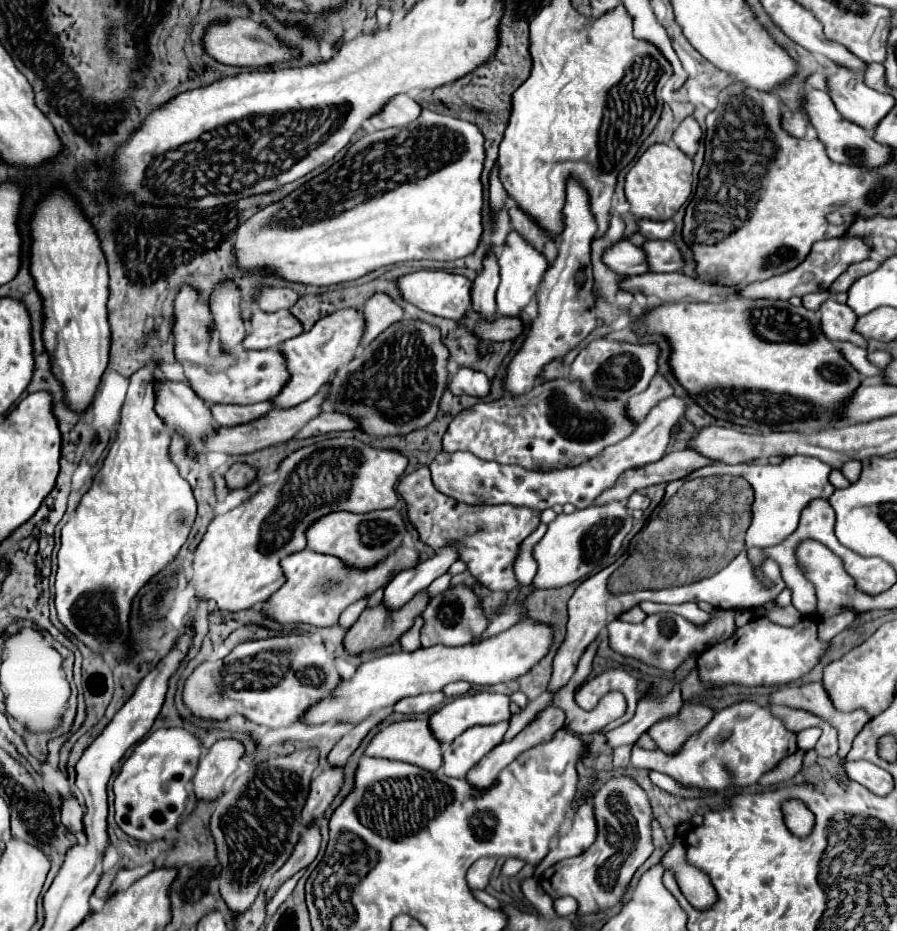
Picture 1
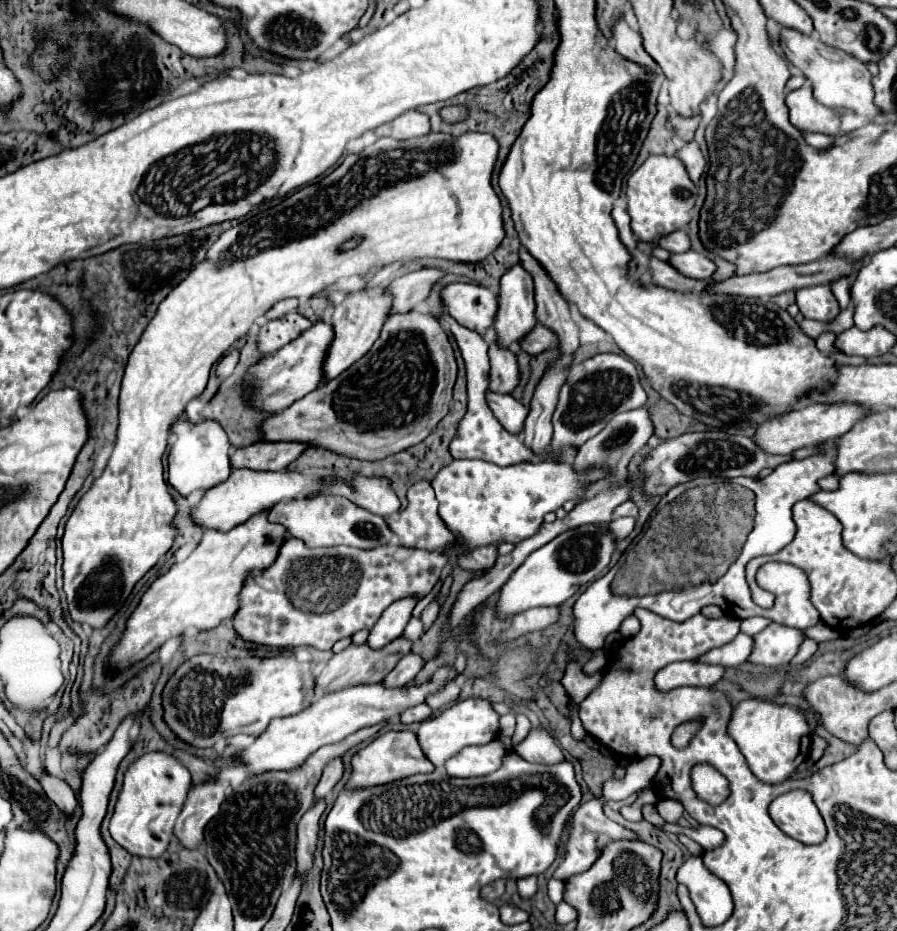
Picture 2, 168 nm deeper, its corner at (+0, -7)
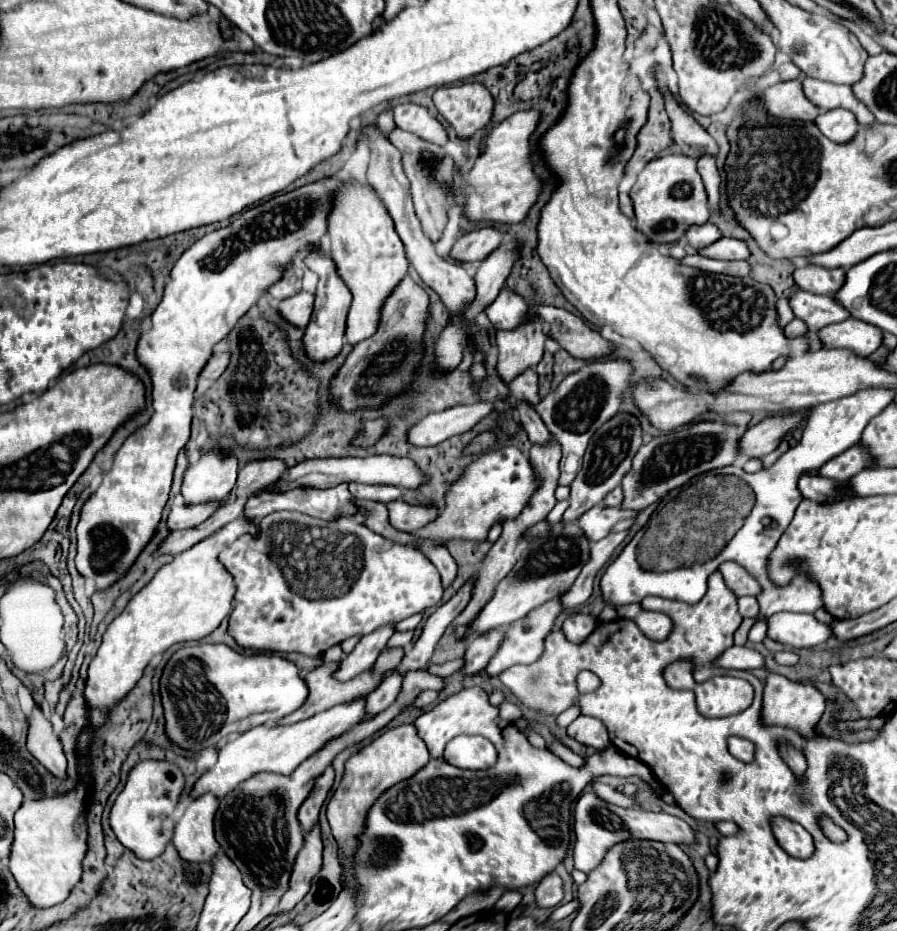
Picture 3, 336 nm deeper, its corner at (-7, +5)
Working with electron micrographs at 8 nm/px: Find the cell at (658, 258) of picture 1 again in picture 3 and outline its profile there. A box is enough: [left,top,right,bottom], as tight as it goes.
[700,238,750,260]

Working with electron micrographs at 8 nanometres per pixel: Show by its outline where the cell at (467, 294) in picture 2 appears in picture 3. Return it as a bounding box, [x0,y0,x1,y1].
[486,290,530,330]

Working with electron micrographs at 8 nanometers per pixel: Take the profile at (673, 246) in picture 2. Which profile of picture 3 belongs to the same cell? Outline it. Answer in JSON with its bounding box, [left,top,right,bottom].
[686,222,722,250]

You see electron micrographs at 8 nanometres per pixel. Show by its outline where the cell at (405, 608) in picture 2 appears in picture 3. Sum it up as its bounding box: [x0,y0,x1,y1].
[334,624,394,682]

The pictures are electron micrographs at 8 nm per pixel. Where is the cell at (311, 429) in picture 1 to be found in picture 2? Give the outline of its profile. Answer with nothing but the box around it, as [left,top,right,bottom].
[231,442,309,470]

